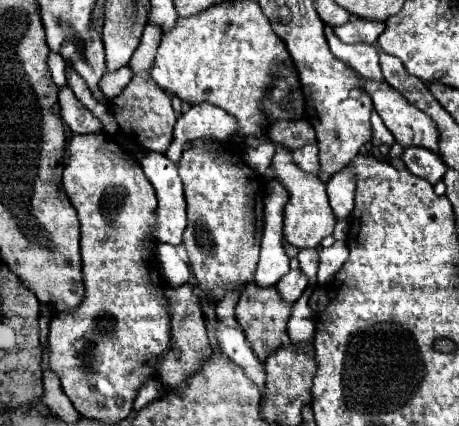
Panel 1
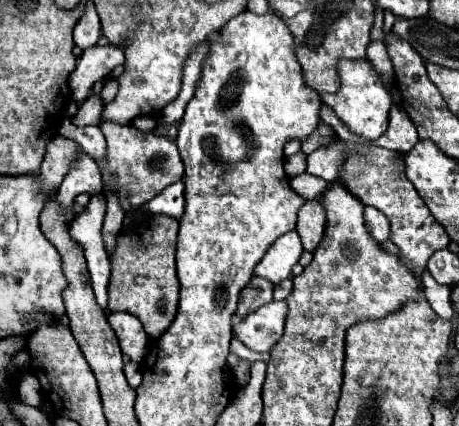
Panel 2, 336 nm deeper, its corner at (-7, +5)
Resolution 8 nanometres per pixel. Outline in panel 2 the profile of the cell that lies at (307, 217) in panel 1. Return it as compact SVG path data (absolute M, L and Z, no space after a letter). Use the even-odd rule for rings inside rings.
M319 199L307 201L299 209L299 219L297 219L297 233L301 237L303 249L305 251L315 251L319 241L323 239L325 233L325 223L327 223L327 213L325 207L321 205Z

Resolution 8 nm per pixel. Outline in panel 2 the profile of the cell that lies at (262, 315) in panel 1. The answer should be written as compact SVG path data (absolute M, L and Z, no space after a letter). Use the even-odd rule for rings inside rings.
M253 277L249 281L249 285L241 291L237 315L247 317L249 313L257 311L261 305L267 305L269 301L273 301L273 289L275 289L275 285L271 281L261 279L261 277Z

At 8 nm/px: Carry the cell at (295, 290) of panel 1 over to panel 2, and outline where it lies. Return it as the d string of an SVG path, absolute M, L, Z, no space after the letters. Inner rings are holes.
M271 301L259 307L253 315L247 315L239 325L233 327L233 333L251 349L251 351L271 351L271 347L281 339L283 325L287 319L287 303Z

